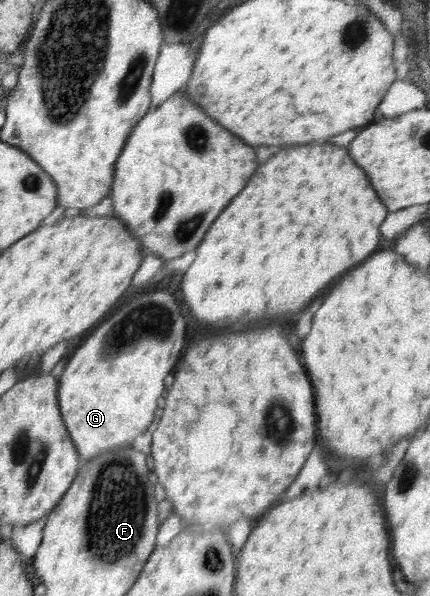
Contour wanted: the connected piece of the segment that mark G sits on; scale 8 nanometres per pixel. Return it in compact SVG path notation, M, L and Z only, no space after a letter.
M161 289L161 291L153 291L153 293L147 293L147 295L141 295L141 297L133 299L133 301L127 303L125 307L121 307L113 317L107 319L107 323L101 323L101 325L83 341L83 345L81 345L77 351L75 351L75 347L77 347L77 343L74 345L73 355L69 358L63 374L57 377L57 397L65 427L76 447L78 456L83 459L83 462L87 462L95 459L99 453L103 453L108 449L132 446L137 435L145 433L145 429L153 423L153 419L155 419L155 409L157 409L157 401L159 401L159 397L161 397L163 391L165 391L165 389L163 389L163 387L165 387L165 385L163 385L163 383L165 383L165 377L173 371L173 367L175 367L175 363L179 361L181 351L183 351L183 347L185 347L185 319L183 319L183 315L181 315L179 307L175 305L173 295L169 295L169 293L163 291L163 289Z

